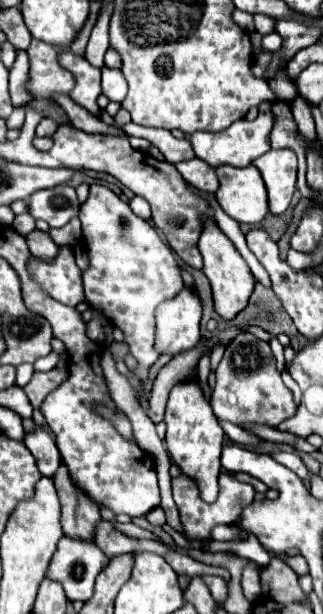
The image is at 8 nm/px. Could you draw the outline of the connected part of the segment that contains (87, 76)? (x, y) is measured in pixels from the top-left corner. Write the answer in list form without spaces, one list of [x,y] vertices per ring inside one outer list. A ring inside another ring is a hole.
[[[72,52],[60,54],[60,64],[66,66],[76,76],[76,86],[70,92],[70,98],[98,116],[100,108],[96,104],[96,98],[102,92],[102,88],[100,88],[100,70],[90,66],[86,58],[76,56]]]

